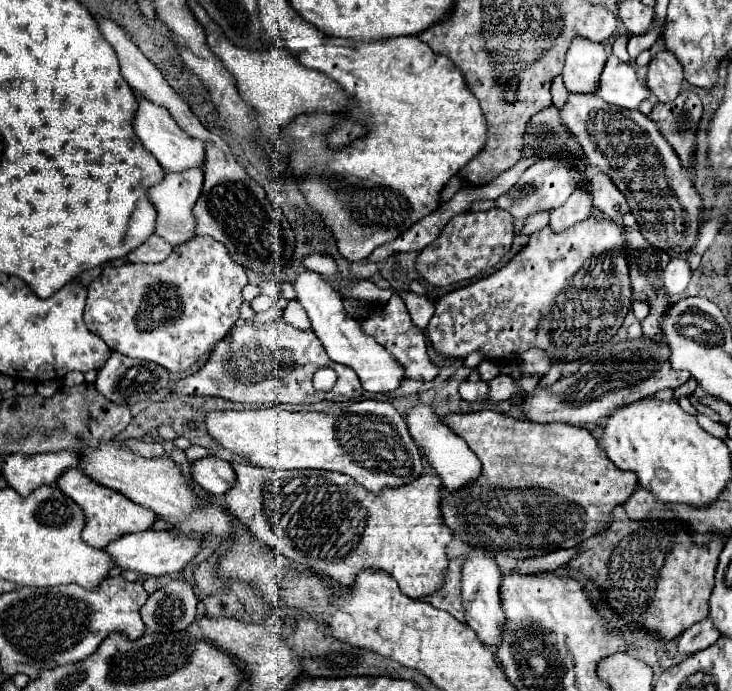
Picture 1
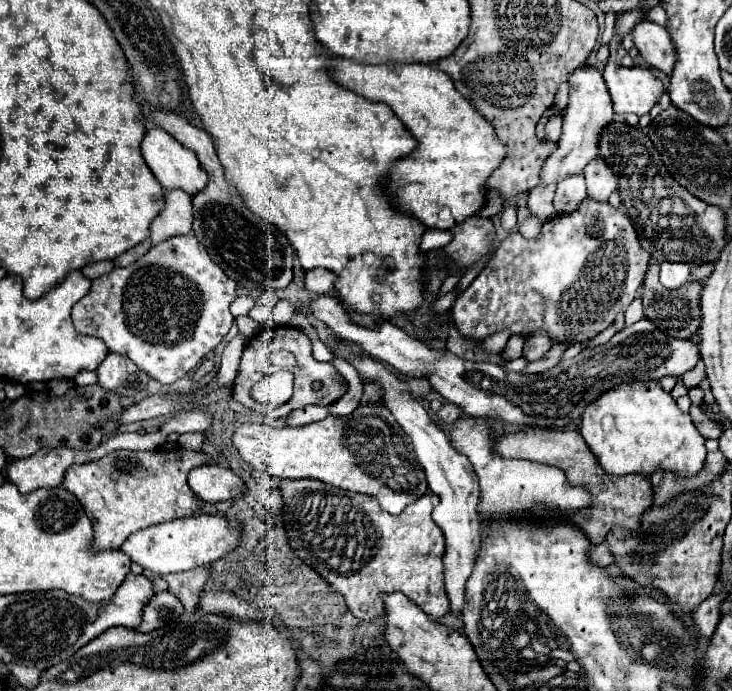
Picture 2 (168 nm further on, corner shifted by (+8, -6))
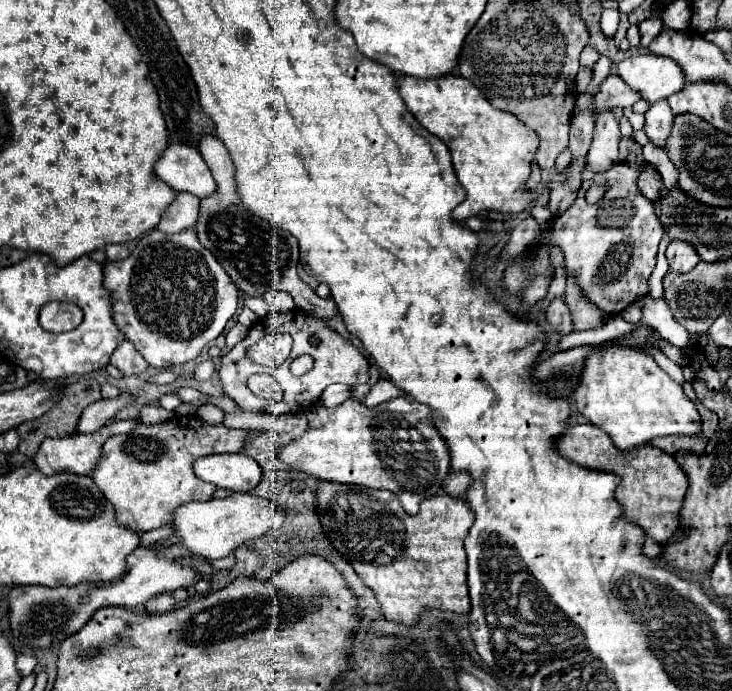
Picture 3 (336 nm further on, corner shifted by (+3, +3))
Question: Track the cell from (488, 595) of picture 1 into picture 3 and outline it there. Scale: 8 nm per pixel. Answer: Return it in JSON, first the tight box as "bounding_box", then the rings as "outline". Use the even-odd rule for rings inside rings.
{"bounding_box":[443,470,473,498],"outline":[[[449,470],[447,476],[445,476],[445,480],[443,480],[443,490],[445,490],[447,494],[451,494],[451,496],[465,498],[469,484],[473,484],[471,474],[461,472],[461,470],[457,470],[457,472],[455,472],[455,470]]]}

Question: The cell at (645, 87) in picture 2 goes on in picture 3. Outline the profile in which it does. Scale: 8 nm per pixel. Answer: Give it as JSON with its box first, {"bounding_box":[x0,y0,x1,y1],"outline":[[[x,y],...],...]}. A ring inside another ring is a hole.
{"bounding_box":[617,54,685,104],"outline":[[[655,54],[625,58],[617,64],[619,76],[629,84],[647,104],[679,92],[685,84],[681,68],[671,60]]]}

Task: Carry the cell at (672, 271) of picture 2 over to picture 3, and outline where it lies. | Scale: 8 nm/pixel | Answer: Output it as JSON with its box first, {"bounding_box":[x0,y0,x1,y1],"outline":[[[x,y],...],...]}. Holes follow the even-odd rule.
{"bounding_box":[667,240,699,272],"outline":[[[675,240],[667,246],[667,262],[673,272],[689,272],[693,266],[697,266],[699,256],[689,242]]]}

